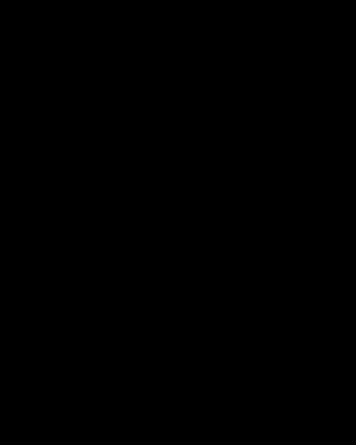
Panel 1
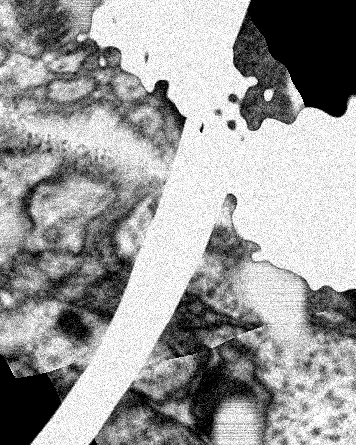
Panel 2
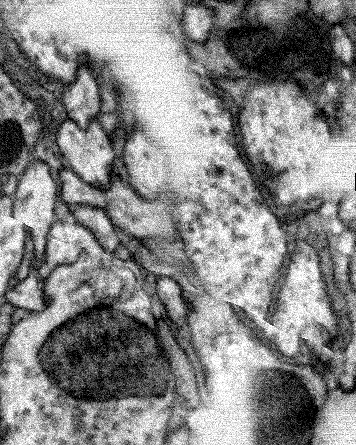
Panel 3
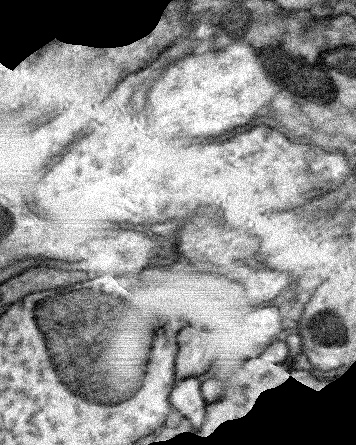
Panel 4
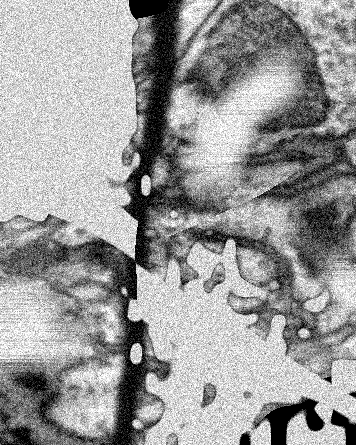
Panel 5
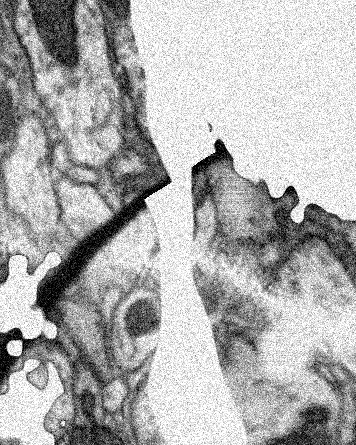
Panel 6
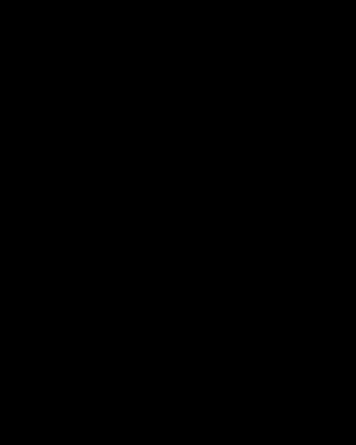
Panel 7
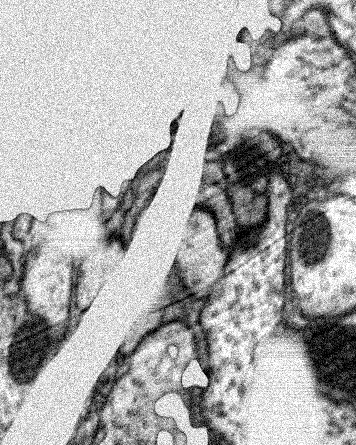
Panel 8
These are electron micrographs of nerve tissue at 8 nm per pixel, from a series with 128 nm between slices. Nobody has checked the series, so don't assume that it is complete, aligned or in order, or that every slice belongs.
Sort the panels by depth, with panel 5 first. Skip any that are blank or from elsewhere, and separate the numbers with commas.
5, 4, 3, 8, 6, 2

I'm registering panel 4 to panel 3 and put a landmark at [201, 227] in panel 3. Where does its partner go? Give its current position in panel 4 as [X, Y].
[151, 196]

